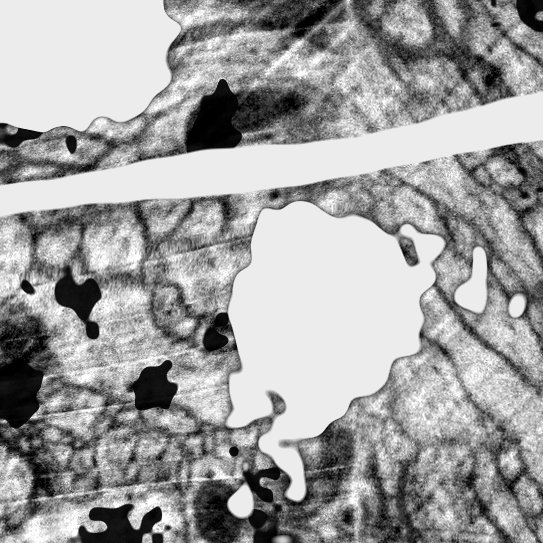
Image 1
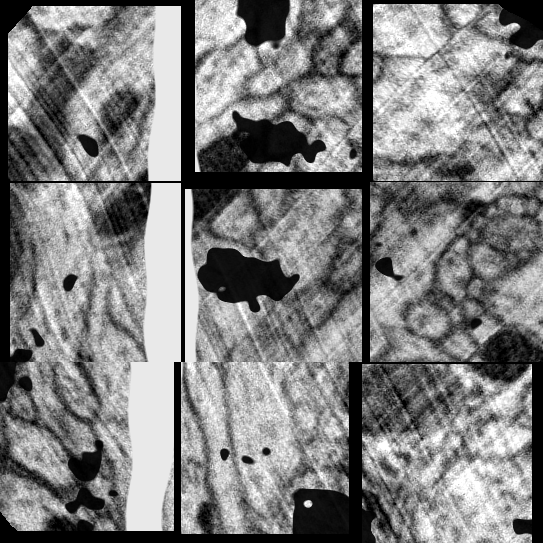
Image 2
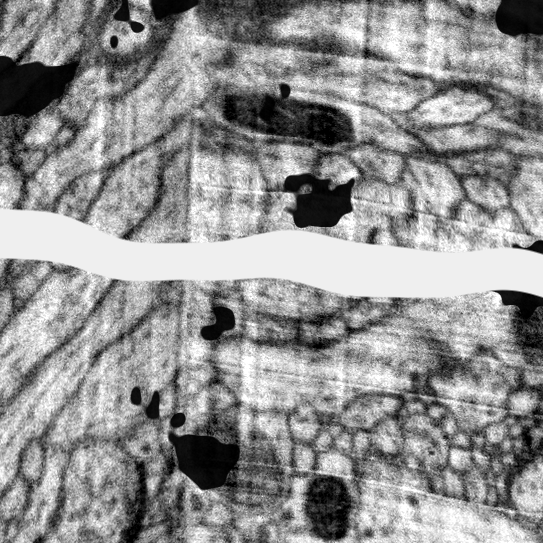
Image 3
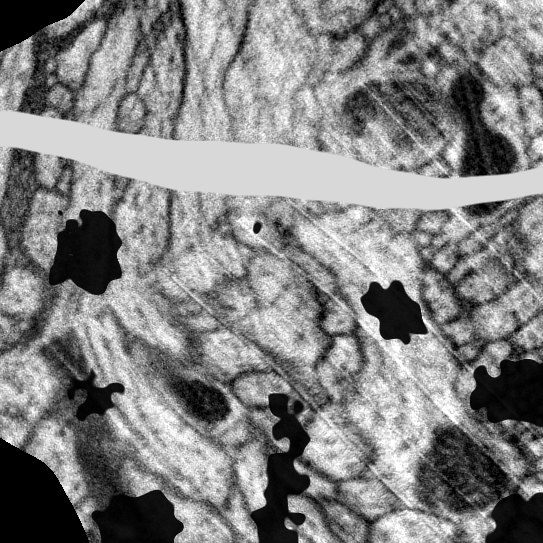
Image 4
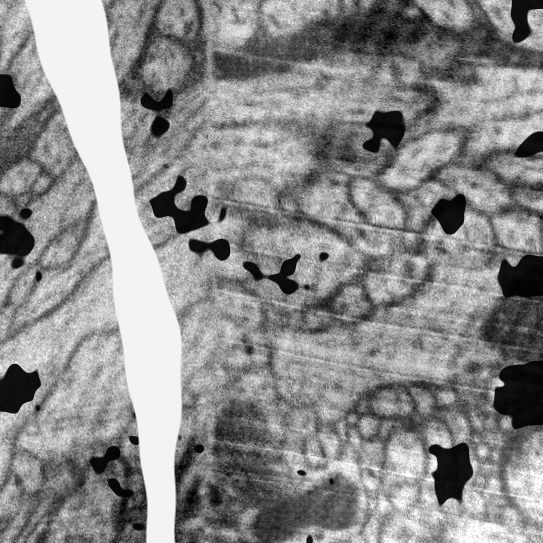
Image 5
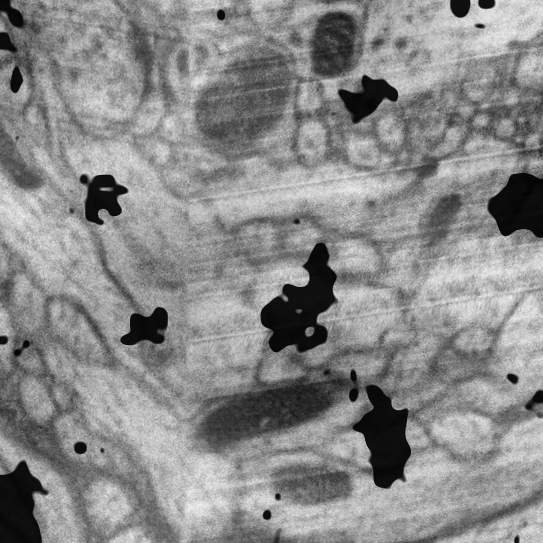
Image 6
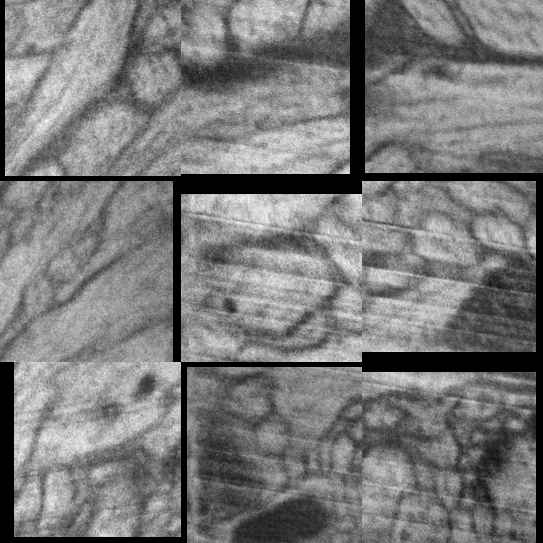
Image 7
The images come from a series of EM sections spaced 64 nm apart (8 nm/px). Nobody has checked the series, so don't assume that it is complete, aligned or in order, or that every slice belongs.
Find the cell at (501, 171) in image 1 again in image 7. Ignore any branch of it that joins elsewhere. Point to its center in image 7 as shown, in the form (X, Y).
(25, 190)

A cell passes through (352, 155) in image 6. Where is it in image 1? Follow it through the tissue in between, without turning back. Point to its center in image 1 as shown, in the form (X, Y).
(169, 419)

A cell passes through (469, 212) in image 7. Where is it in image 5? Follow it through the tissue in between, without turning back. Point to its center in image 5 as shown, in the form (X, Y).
(425, 203)

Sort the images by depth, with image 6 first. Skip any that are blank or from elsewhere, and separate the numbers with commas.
6, 2, 3, 1, 4, 5, 7

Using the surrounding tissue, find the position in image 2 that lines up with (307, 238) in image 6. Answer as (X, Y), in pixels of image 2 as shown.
(343, 270)

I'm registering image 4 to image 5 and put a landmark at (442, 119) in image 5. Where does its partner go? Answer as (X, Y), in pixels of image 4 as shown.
(236, 491)

